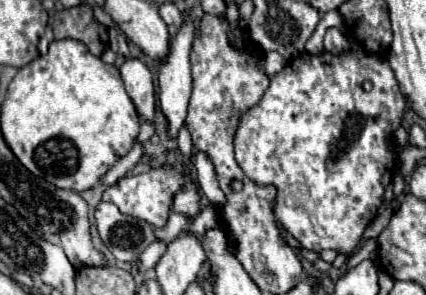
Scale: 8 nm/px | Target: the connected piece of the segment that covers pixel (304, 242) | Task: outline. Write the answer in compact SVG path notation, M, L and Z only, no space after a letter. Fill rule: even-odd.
M362 51L340 55L302 53L270 79L270 87L260 103L242 113L234 135L236 161L244 175L256 185L276 187L278 193L272 201L276 221L304 249L316 253L334 249L350 255L360 245L364 229L376 217L384 197L384 181L396 171L398 157L392 147L392 133L400 127L404 109L406 99L386 59L370 57ZM364 81L372 83L370 91L362 87Z

